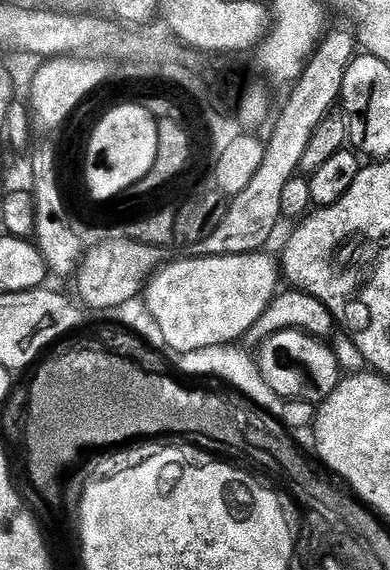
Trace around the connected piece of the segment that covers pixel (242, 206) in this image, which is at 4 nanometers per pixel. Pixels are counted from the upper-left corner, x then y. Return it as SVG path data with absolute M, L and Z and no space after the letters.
M349 30L346 31L332 32L319 45L318 52L316 47L309 56L310 64L308 61L303 66L302 75L289 92L290 100L274 123L274 132L270 139L265 140L264 161L260 164L256 177L252 177L244 193L229 200L224 221L209 237L208 243L209 246L214 246L214 255L252 255L261 252L265 248L262 246L273 237L278 222L283 222L280 201L283 198L284 185L288 185L288 181L299 174L304 153L312 141L314 131L341 100L345 71L356 56L355 36Z

